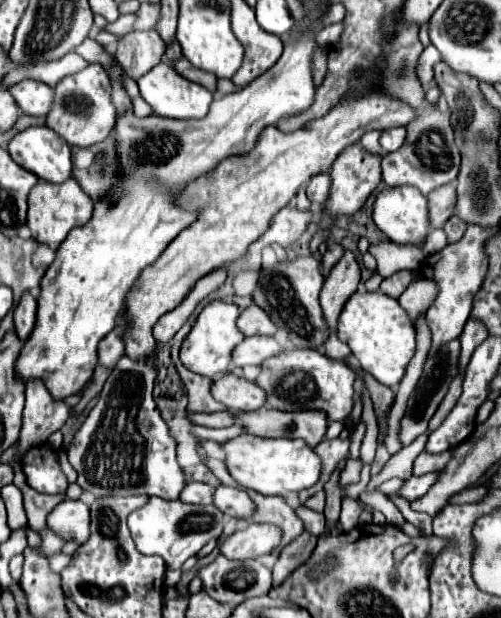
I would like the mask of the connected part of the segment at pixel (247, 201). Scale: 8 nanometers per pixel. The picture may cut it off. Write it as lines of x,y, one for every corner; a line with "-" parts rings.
370,91
370,95
362,95
362,99
350,99
350,103
334,107
334,111
328,111
322,119
314,119
314,123
302,131
282,133
278,127
268,127
262,131
252,151
242,157
224,159
210,175
188,183
186,191
180,191
176,199
186,211
198,211
198,217
170,241
158,261
142,269
138,283
134,283
132,291
126,295
126,319
130,323
130,331
122,335
126,355
132,359
154,355
156,341
152,337
152,327
156,321
178,307
198,279
244,255
248,245
270,227
270,219
290,203
300,185
312,175
328,171
344,147
358,143
358,139
372,129
408,125
416,117
416,109
406,107
400,99
390,99
384,91

